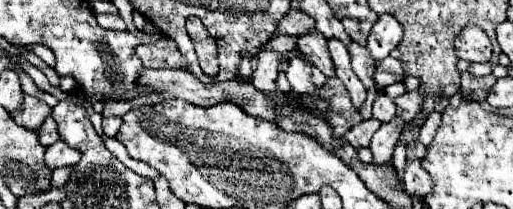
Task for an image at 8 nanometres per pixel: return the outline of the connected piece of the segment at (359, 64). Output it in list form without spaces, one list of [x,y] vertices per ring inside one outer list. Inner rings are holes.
[[[356,42],[350,44],[350,54],[352,54],[352,68],[356,72],[356,76],[362,80],[362,84],[366,88],[372,88],[372,74],[374,74],[374,66],[372,66],[372,58],[368,56],[366,48],[360,48]]]

